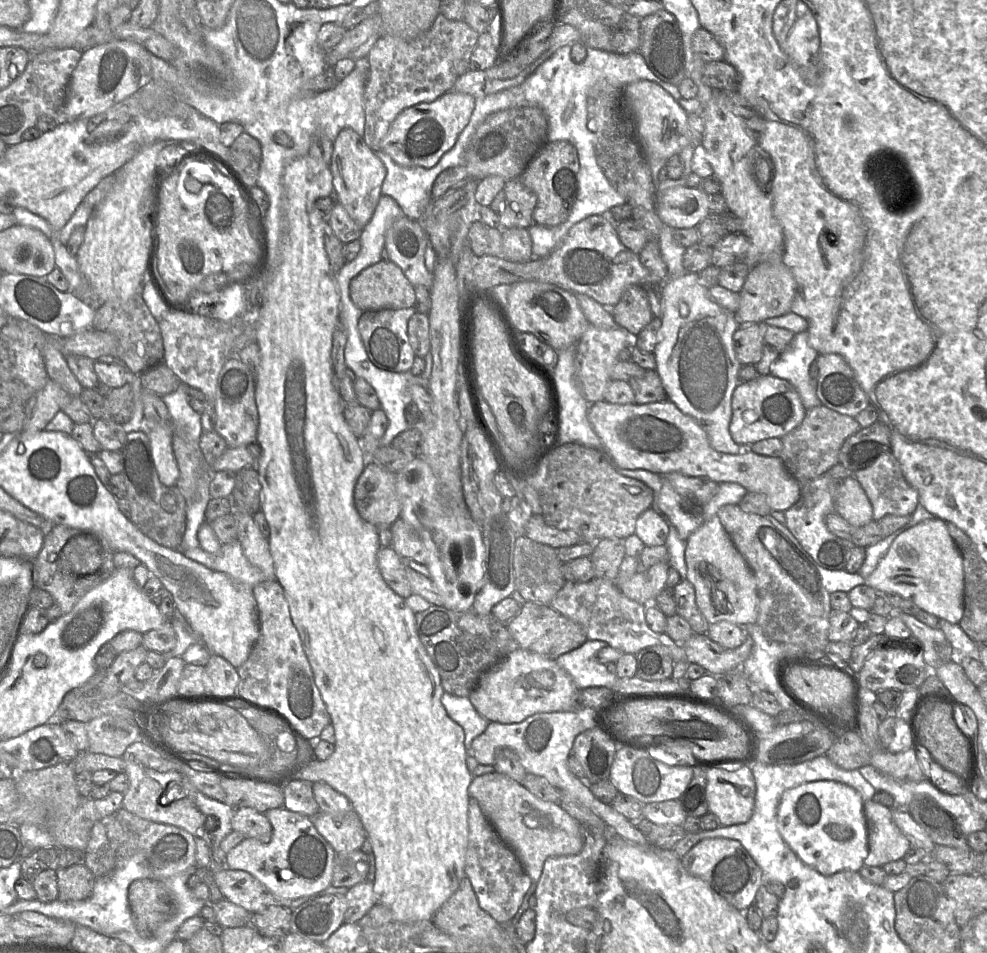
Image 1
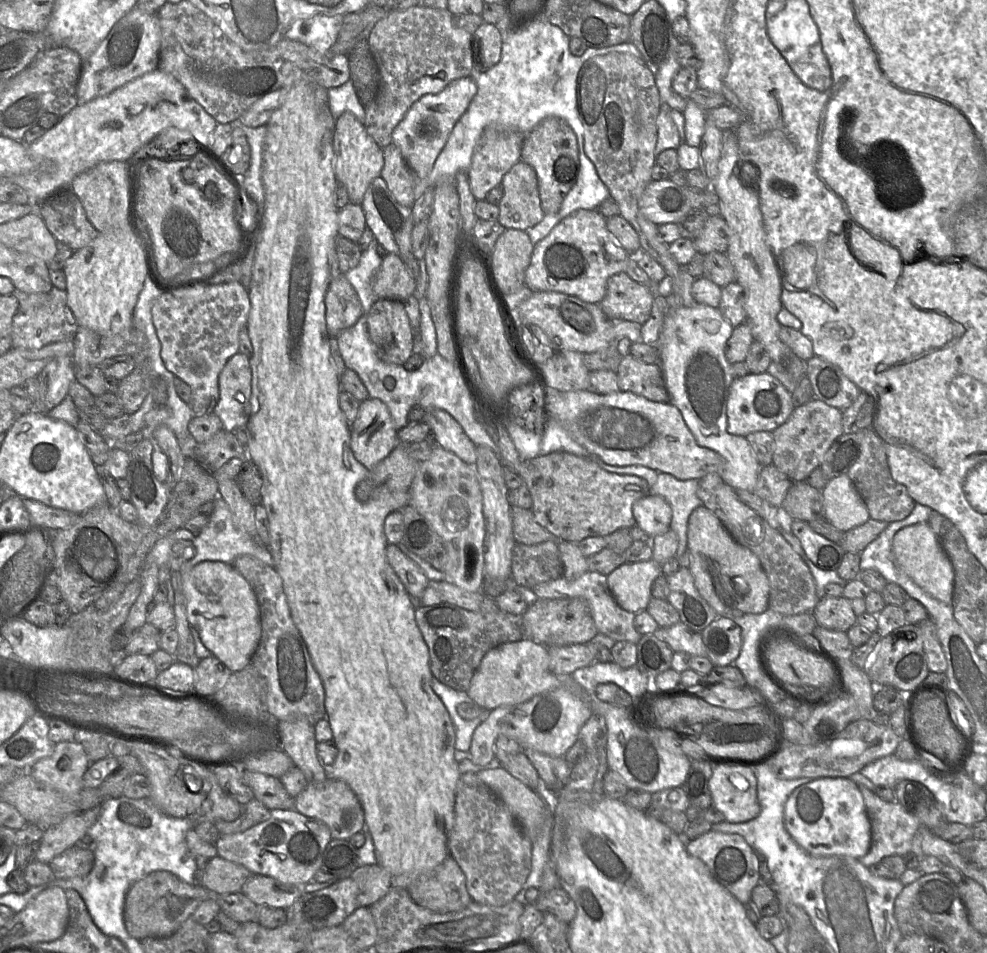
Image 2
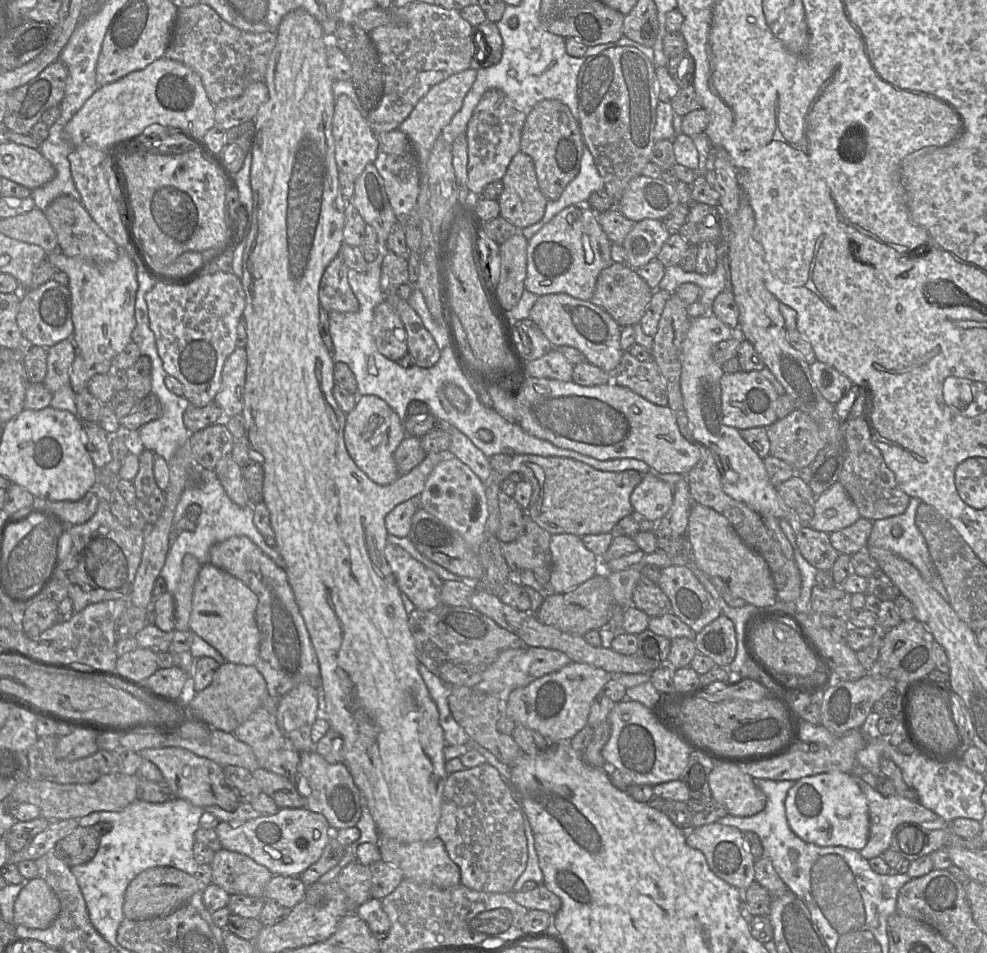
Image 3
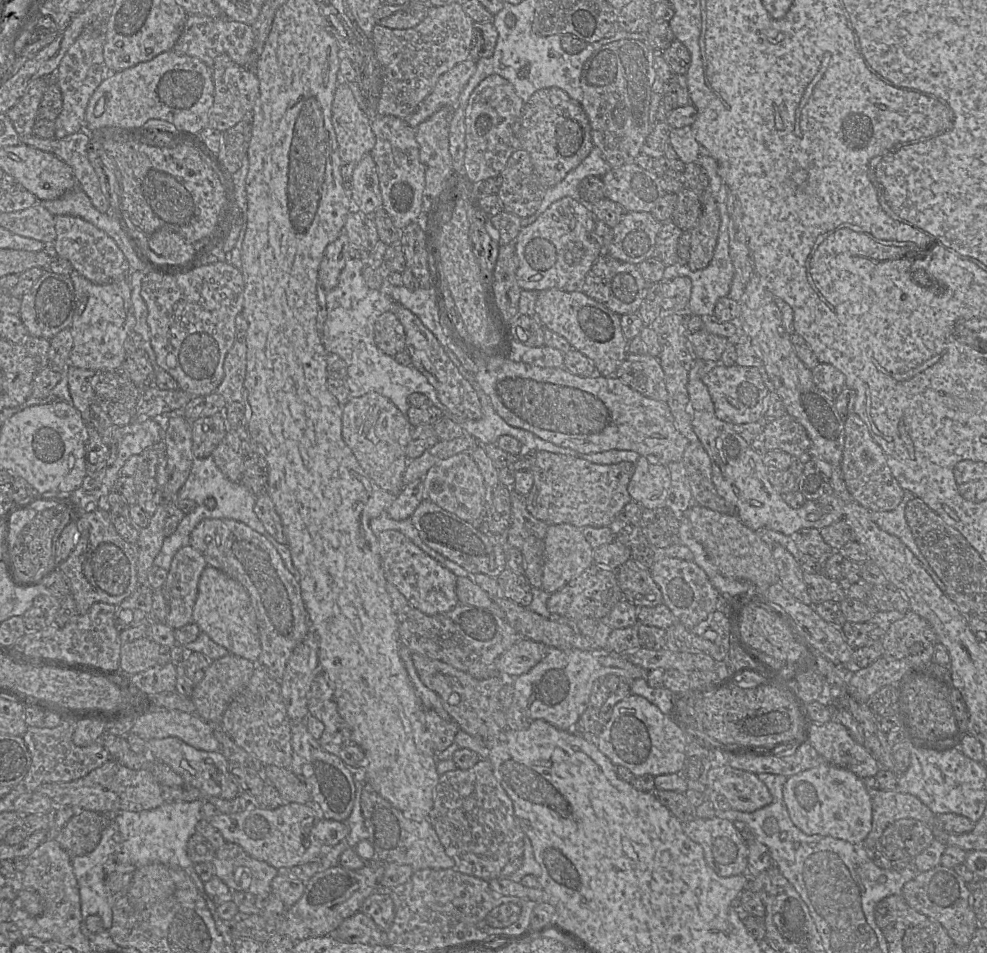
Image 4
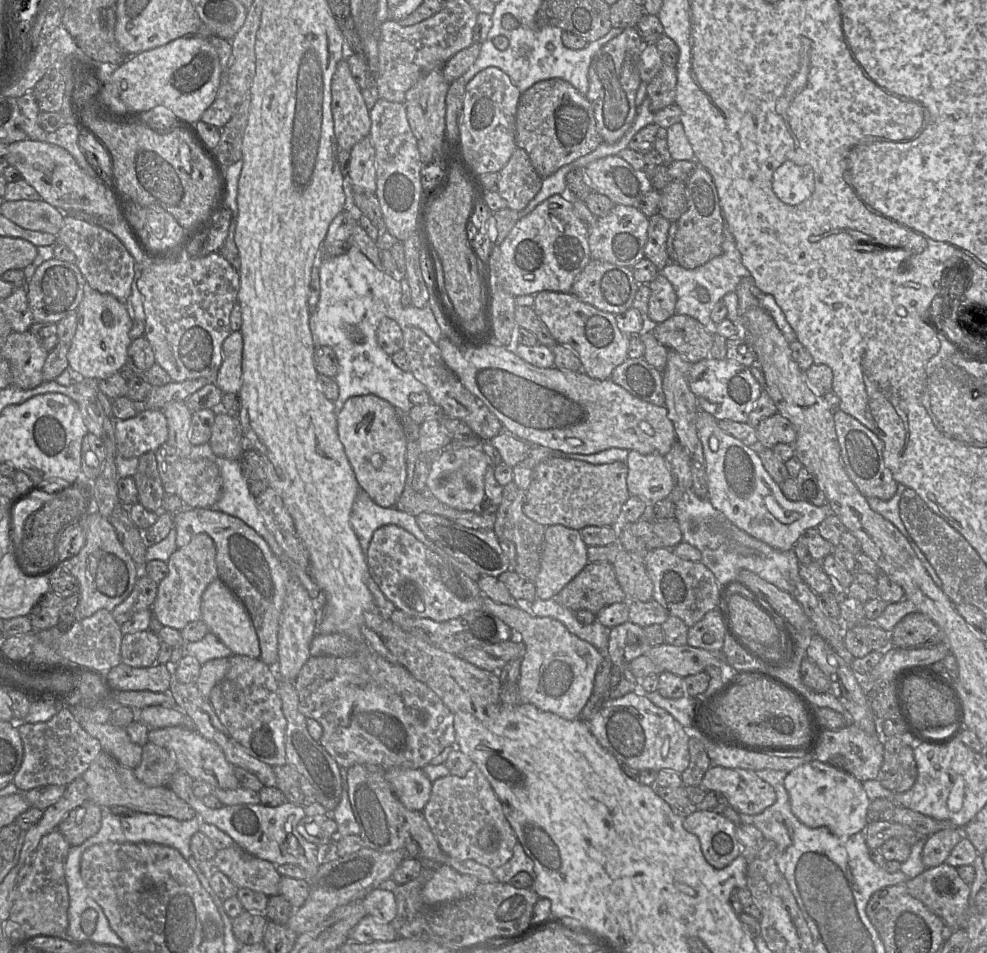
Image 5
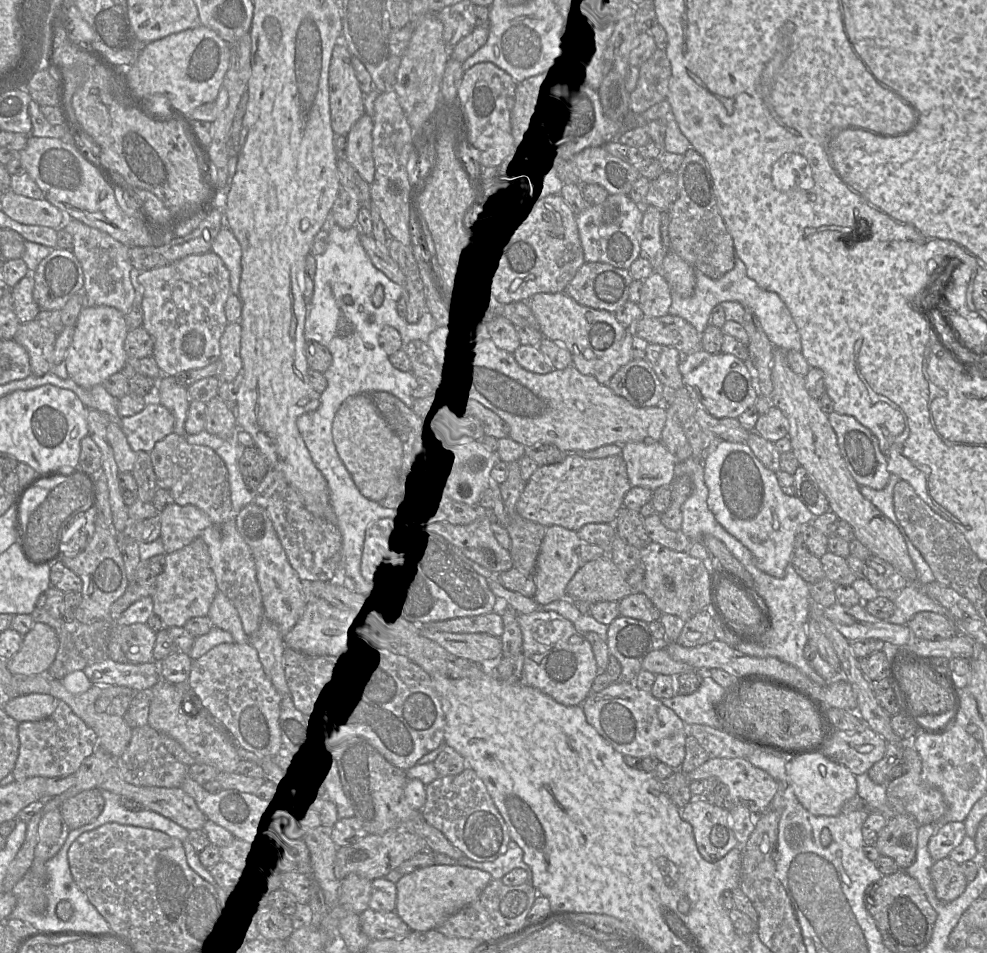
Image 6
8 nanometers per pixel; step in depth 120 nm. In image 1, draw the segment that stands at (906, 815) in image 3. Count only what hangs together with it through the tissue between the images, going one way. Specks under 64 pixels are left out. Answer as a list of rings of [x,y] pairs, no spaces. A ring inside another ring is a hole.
[[[872,799],[864,802],[864,815],[868,833],[868,856],[864,861],[864,865],[882,867],[888,862],[903,859],[911,847],[911,843],[894,823],[892,809]]]

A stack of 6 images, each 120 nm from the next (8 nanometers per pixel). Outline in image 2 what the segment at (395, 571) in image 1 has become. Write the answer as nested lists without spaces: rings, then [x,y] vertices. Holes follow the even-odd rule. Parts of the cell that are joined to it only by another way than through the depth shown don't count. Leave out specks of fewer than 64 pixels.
[[[388,544],[386,558],[407,593],[420,599],[430,582],[420,567],[409,559],[397,545]]]

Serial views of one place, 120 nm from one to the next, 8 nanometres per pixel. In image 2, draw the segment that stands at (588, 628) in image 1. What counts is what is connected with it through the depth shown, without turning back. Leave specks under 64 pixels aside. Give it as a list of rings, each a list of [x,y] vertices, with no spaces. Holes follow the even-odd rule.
[[[587,571],[579,578],[570,580],[561,576],[558,579],[543,582],[533,588],[533,592],[538,599],[543,598],[582,598],[584,599],[591,611],[592,618],[599,633],[605,634],[617,641],[629,641],[637,644],[641,634],[634,627],[635,613],[629,612],[619,606],[611,594],[608,584],[607,575],[597,571]]]

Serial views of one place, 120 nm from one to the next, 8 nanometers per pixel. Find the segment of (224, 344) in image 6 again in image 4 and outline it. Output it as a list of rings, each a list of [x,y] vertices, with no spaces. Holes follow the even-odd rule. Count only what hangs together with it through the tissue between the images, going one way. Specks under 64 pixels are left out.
[[[235,340],[228,351],[224,364],[224,376],[215,392],[222,396],[227,404],[243,402],[243,386],[246,374],[246,344]]]

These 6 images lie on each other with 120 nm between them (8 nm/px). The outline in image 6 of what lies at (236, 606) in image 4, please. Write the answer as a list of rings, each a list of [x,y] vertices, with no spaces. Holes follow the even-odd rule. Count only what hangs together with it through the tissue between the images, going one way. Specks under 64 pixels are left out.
[[[221,591],[216,593],[207,616],[215,627],[229,632],[234,643],[249,643],[249,636],[243,630],[237,609]]]

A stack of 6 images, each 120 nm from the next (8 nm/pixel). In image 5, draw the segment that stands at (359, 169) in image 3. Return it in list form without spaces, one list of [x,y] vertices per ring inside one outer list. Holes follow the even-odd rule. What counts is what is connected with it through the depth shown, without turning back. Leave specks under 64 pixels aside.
[[[345,59],[337,63],[332,78],[331,113],[339,149],[350,151],[356,143],[369,136],[369,111]]]

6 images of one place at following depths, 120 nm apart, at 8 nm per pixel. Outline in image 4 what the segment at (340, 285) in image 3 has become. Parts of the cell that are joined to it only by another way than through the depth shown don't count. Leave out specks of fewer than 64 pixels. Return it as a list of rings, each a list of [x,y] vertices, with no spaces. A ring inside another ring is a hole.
[[[342,232],[326,246],[319,265],[318,279],[325,291],[337,286],[339,275],[349,259],[350,241],[346,233]]]

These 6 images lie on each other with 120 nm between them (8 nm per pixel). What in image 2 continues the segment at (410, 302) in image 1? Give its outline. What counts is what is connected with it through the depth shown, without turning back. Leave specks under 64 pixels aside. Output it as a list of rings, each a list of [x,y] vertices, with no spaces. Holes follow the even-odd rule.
[[[388,253],[372,280],[376,299],[405,301],[414,294],[415,280],[400,256]]]

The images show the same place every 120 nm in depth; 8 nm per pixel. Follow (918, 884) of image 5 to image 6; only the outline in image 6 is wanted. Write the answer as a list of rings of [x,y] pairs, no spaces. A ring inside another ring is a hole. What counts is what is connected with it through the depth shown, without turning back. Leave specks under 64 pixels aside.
[[[950,857],[935,861],[930,876],[937,898],[946,903],[957,899],[968,884],[961,865]]]

